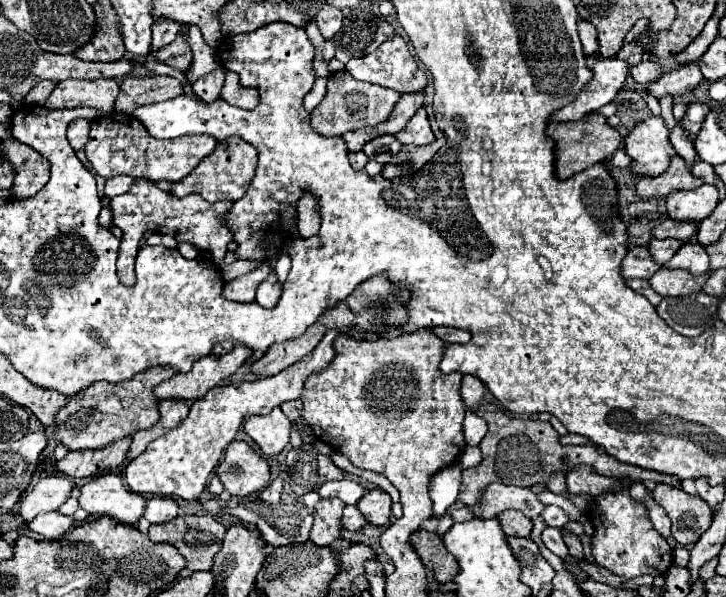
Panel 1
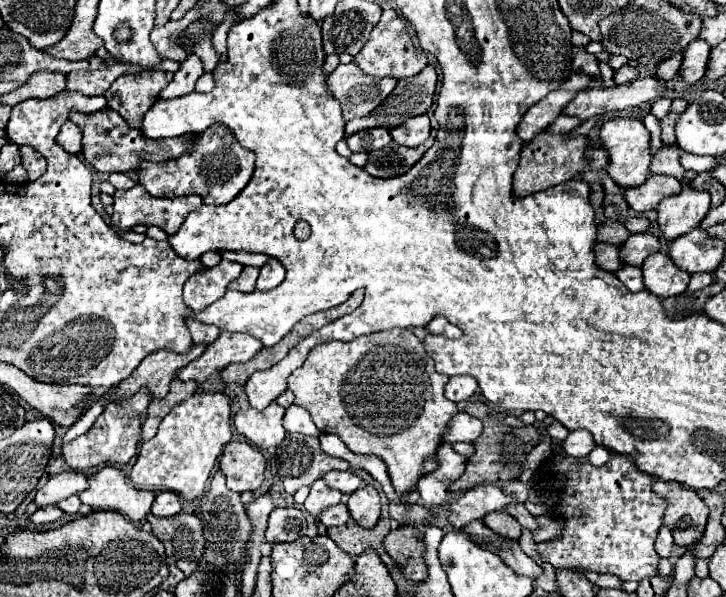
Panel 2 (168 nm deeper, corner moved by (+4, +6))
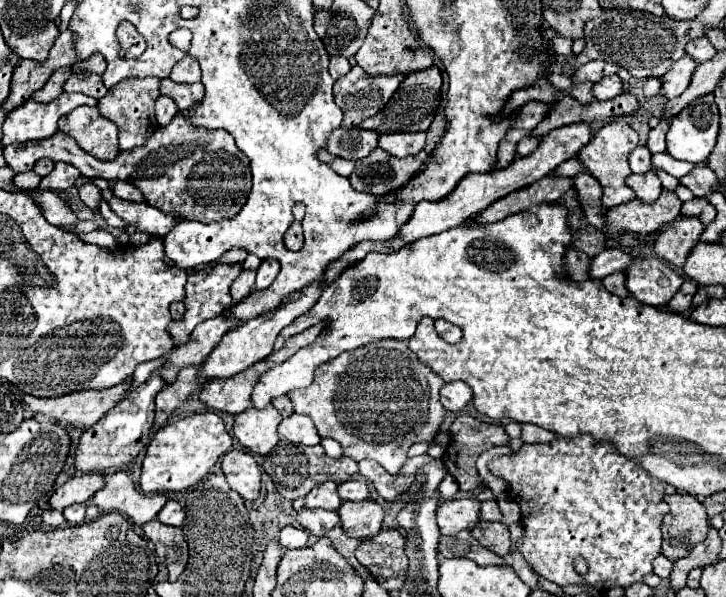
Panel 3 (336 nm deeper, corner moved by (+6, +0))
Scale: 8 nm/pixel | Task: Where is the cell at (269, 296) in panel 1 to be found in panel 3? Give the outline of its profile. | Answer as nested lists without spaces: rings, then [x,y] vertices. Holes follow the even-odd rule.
[[[273,258],[263,260],[263,264],[257,270],[257,290],[269,288],[275,282],[277,274],[279,274],[279,262]]]

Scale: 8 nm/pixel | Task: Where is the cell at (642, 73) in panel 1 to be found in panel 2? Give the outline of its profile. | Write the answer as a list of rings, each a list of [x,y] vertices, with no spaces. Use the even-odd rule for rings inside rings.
[[[625,64],[623,68],[619,68],[615,72],[615,82],[617,84],[629,84],[629,82],[633,82],[637,78],[639,78],[639,70],[633,68],[633,66],[629,66],[629,64]]]

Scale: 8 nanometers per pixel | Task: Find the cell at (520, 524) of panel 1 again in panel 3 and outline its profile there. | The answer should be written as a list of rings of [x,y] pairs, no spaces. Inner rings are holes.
[[[477,522],[477,526],[471,530],[471,536],[481,544],[493,550],[499,556],[505,556],[511,552],[511,540],[509,540],[509,528],[501,522]]]

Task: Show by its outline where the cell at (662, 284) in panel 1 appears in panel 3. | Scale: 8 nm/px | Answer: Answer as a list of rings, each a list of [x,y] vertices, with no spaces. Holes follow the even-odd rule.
[[[635,258],[625,270],[625,288],[649,306],[665,306],[681,288],[683,278],[661,258]]]

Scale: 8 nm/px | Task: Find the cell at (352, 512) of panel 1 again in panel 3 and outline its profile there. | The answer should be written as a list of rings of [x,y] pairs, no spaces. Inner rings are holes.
[[[301,508],[297,512],[297,522],[315,536],[325,536],[333,526],[339,524],[337,512],[329,512],[323,508]]]

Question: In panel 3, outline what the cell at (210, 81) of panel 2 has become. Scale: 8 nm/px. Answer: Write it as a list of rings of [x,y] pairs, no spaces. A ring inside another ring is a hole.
[[[165,78],[165,80],[161,80],[159,92],[163,96],[169,96],[177,104],[179,110],[187,110],[193,102],[203,100],[203,84],[201,82],[197,82],[197,84],[177,84],[171,78]]]

